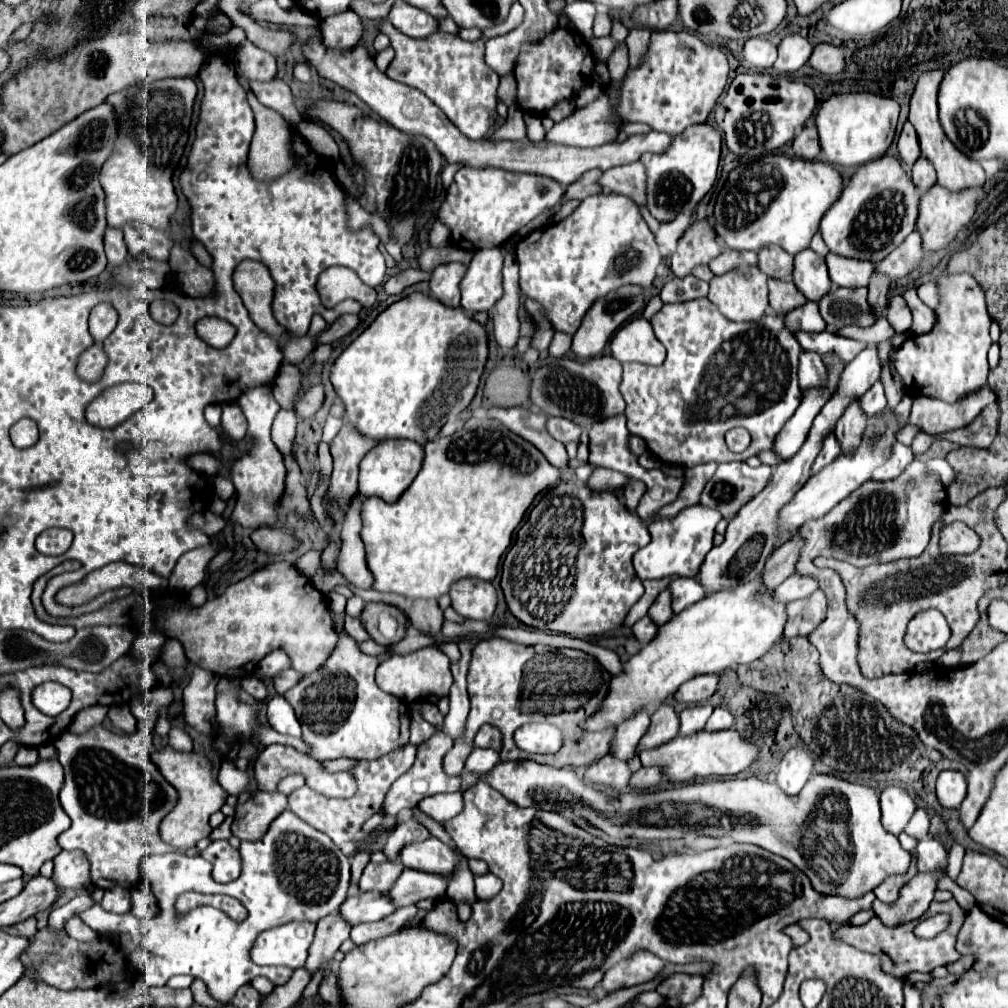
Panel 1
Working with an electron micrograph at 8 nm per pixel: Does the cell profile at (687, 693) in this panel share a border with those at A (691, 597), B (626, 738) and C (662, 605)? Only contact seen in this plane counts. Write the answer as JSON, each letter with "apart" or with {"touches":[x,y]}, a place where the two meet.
{"A":"apart","B":"apart","C":"apart"}

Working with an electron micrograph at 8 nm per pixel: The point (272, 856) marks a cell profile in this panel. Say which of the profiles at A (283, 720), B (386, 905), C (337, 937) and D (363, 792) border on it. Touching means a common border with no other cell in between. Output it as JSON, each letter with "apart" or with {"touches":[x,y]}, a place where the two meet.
{"A":"apart","B":{"touches":[342,903]},"C":{"touches":[326,915]},"D":{"touches":[312,825]}}

